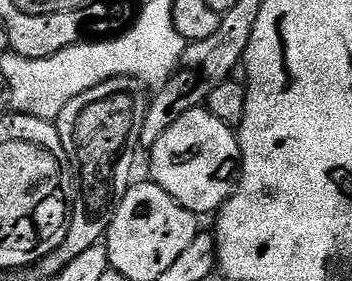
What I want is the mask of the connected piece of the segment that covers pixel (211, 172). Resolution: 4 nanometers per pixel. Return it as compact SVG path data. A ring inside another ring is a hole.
M200 106L181 114L161 138L149 150L151 176L182 208L190 212L218 213L223 203L235 193L241 175L243 155L239 149L239 137L230 124L213 118L206 107Z

